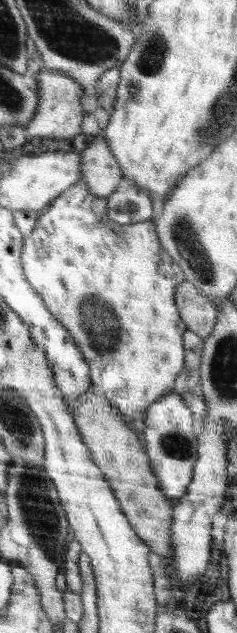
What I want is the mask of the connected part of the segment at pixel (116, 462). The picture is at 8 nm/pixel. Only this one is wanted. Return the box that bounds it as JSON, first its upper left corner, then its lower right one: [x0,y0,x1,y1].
[66,388,175,564]

